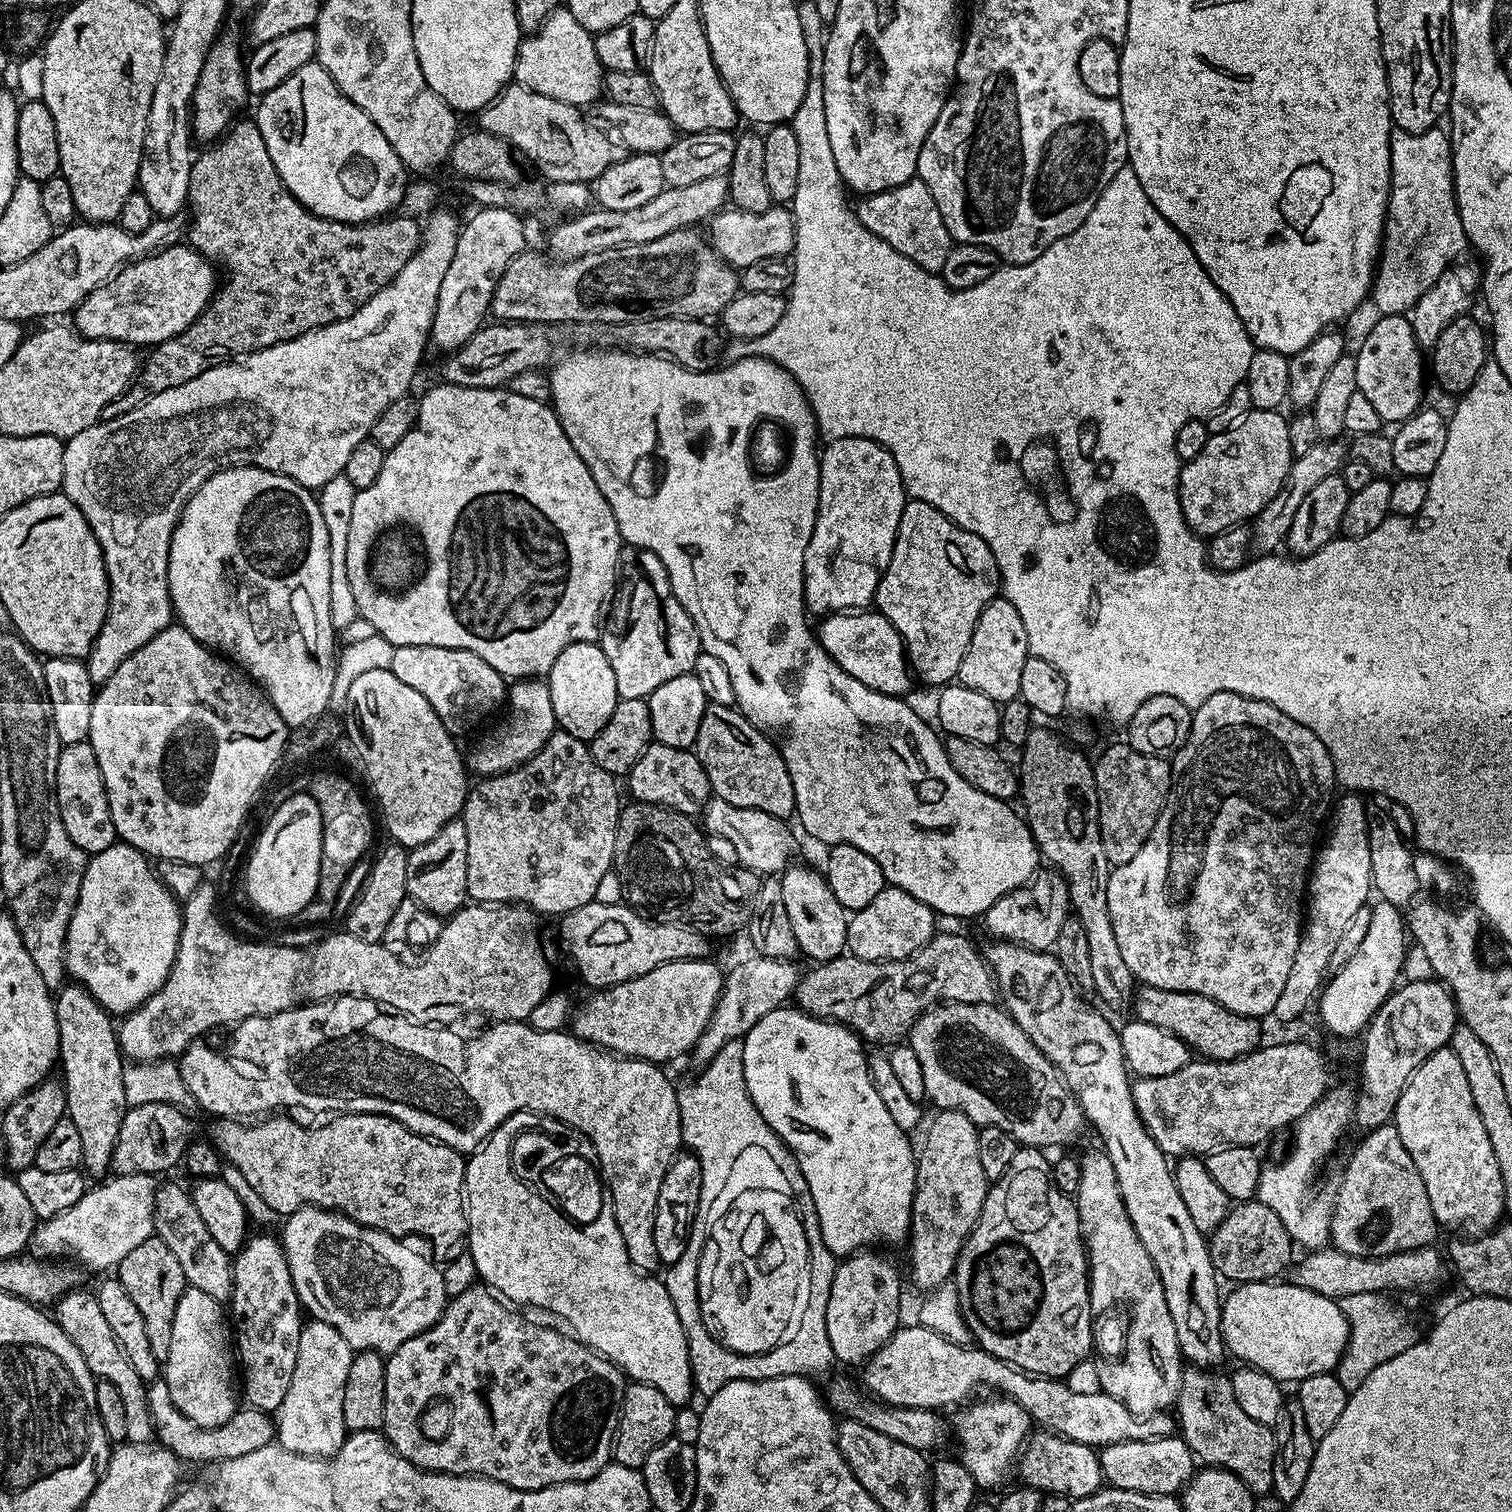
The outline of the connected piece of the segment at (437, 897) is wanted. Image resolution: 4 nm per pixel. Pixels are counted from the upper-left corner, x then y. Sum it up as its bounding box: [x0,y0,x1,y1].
[406,819,469,918]

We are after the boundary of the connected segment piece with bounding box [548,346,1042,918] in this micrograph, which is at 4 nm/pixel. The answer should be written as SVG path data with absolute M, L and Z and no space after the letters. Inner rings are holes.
M608 346L608 349L588 348L585 352L572 352L565 360L559 360L557 359L555 361L554 367L551 369L553 372L550 372L548 376L548 385L552 388L550 404L556 410L556 416L560 419L562 430L566 430L566 438L570 438L570 446L574 446L574 450L578 450L578 458L582 458L582 462L586 462L590 474L594 478L594 482L598 482L598 490L602 490L602 498L606 498L606 502L610 502L610 510L614 510L614 522L618 522L621 541L625 545L633 544L633 549L639 550L645 548L646 550L650 550L650 554L658 554L658 562L662 562L662 566L666 566L667 587L670 589L671 595L678 598L678 602L686 610L686 614L690 614L690 618L698 630L701 649L710 654L714 654L714 658L718 658L718 662L722 662L722 666L726 666L726 674L730 674L730 686L734 686L734 698L736 699L735 707L780 751L780 757L786 762L786 770L790 774L790 782L794 786L794 798L796 799L795 815L797 817L800 816L801 826L814 839L821 840L824 846L831 846L833 844L858 846L858 850L863 850L866 854L870 854L870 858L874 858L874 862L878 862L878 866L882 866L884 879L891 887L906 890L906 894L914 894L914 898L918 898L918 902L930 906L932 911L941 917L983 917L987 908L994 906L994 902L998 902L998 898L1010 894L1015 888L1020 888L1028 883L1029 880L1033 879L1041 867L1039 864L1042 864L1042 857L1040 855L1040 849L1036 847L1036 840L1032 837L1032 831L1028 829L1028 825L1022 819L1021 813L1017 809L1015 812L1012 809L1013 805L1011 803L999 800L998 798L990 798L990 794L982 794L982 790L970 786L970 782L966 782L966 778L962 778L962 774L958 774L958 770L954 770L954 766L948 757L948 751L944 748L944 740L938 735L937 729L933 725L932 729L907 704L909 702L907 699L899 696L887 696L878 690L870 690L866 686L862 686L862 682L858 682L858 678L850 678L850 674L846 674L846 670L842 670L842 666L838 666L838 662L834 662L834 658L830 658L830 654L826 654L826 650L820 644L820 637L814 631L813 625L812 628L808 625L810 616L806 611L806 605L804 603L804 559L806 558L806 546L810 546L810 534L814 534L814 522L816 521L816 511L818 510L818 490L820 489L818 444L816 448L818 429L816 426L816 415L813 414L812 408L808 405L808 399L804 397L804 391L800 389L800 383L788 373L788 369L782 367L781 364L775 364L773 360L769 360L763 356L751 356L740 361L738 370L728 370L732 372L724 372L721 376L716 376L717 374L691 372L680 364L676 364L663 356L653 356L650 352L630 352L619 346ZM756 416L776 416L776 420L784 420L784 424L788 424L788 428L794 437L794 442L792 443L792 464L788 464L788 472L748 472L748 468L744 468L744 440L748 440L748 424L752 424L752 420L756 420Z

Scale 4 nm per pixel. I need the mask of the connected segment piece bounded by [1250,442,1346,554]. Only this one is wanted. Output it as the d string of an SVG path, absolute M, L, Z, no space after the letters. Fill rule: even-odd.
M1321 442L1314 446L1314 450L1309 450L1306 454L1295 457L1286 474L1286 482L1270 502L1256 515L1256 519L1251 521L1250 531L1252 534L1252 548L1260 554L1272 554L1276 548L1285 543L1286 537L1290 534L1290 526L1294 522L1294 514L1298 510L1299 504L1304 501L1306 494L1322 482L1322 478L1335 476L1339 473L1346 459L1346 448L1340 442Z

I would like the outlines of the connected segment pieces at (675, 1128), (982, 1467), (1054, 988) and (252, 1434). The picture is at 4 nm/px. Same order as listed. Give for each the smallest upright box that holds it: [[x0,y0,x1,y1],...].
[[178,999,682,1273],[954,1394,1034,1492],[982,939,1226,1369],[147,1380,278,1466]]

